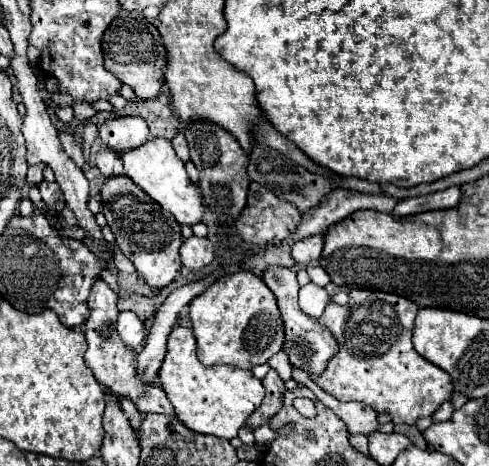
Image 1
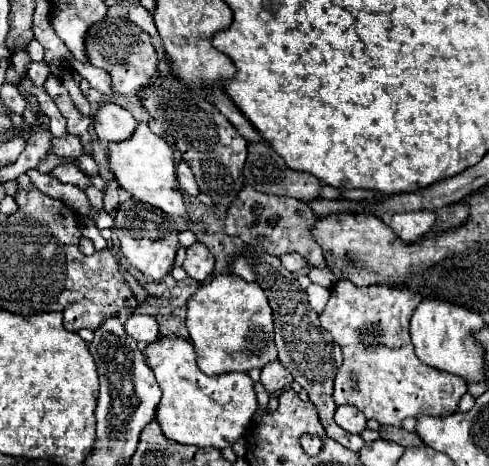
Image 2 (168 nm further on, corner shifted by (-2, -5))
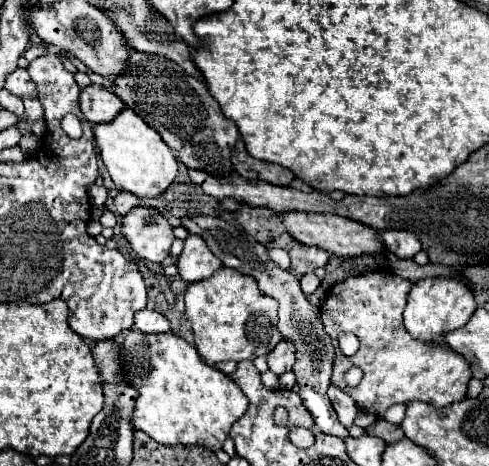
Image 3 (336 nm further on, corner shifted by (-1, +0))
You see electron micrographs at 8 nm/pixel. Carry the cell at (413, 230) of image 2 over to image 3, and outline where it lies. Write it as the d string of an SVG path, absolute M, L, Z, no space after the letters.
M382 231L382 243L386 251L398 259L412 259L420 249L420 241L410 231Z

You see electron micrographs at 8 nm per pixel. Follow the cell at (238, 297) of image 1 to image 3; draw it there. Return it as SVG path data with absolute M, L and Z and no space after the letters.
M220 267L210 279L188 285L186 317L192 323L194 345L210 365L218 361L252 361L268 355L282 341L278 331L278 301L264 295L254 279L228 267Z

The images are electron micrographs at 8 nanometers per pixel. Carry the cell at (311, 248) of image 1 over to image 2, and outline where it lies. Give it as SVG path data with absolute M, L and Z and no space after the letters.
M295 252L293 254L283 254L281 262L289 272L299 272L307 266L307 260L303 260L303 256L295 256Z

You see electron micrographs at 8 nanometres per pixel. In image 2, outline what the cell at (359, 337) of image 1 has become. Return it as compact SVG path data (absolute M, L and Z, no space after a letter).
M343 280L331 288L331 298L319 320L343 350L343 366L335 376L333 392L337 406L355 406L381 426L397 428L409 416L449 416L457 410L467 384L459 376L423 364L413 352L409 316L419 302L419 294L389 286L359 288Z

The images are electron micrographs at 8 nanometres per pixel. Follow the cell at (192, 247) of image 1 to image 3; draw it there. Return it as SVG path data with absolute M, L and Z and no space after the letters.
M188 235L188 239L184 241L182 255L176 261L178 275L188 283L196 283L210 277L218 267L220 261L208 249L208 245L198 235Z

